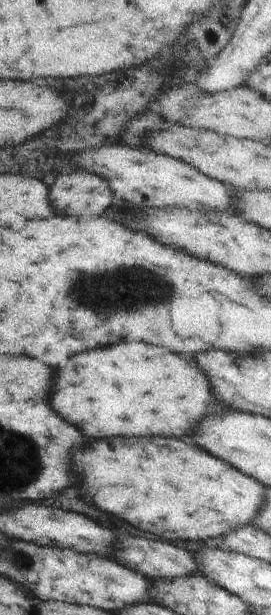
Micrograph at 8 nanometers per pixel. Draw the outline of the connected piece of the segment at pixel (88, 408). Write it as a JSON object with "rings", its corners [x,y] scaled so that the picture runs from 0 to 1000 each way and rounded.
{"rings":[[[465,558],[465,561],[399,561],[376,567],[332,567],[325,574],[288,574],[266,580],[258,593],[214,600],[214,613],[199,613],[199,668],[288,694],[325,714],[384,714],[384,711],[672,711],[708,701],[716,691],[753,675],[808,673],[834,665],[812,659],[775,636],[768,616],[753,607],[723,600],[708,587],[679,587],[657,577],[561,564],[539,558]]]}

